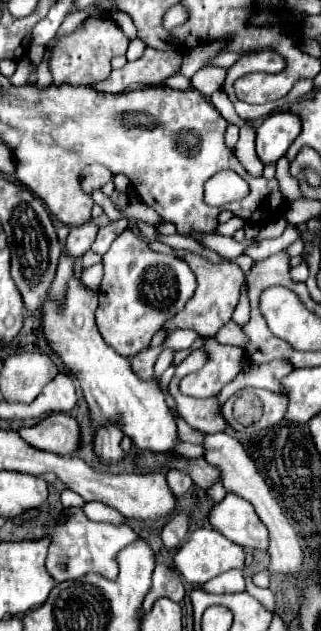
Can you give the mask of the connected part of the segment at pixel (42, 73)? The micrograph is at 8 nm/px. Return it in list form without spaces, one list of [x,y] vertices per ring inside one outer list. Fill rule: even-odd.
[[[46,47],[45,57],[41,61],[41,65],[37,67],[37,85],[47,87],[49,83],[53,83],[51,73],[49,73],[49,55],[51,55],[50,47]]]

